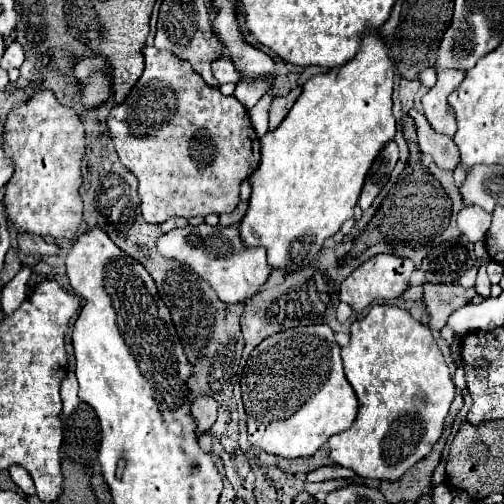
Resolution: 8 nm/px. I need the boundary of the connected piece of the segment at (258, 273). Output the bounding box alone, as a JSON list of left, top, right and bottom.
[157,225,271,303]

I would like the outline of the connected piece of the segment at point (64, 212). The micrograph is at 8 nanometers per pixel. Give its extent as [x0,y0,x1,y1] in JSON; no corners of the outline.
[5,91,85,239]

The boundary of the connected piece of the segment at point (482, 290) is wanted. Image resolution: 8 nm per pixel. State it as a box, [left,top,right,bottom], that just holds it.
[475,265,491,299]

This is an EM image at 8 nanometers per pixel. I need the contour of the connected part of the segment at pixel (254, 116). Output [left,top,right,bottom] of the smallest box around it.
[249,91,273,137]

